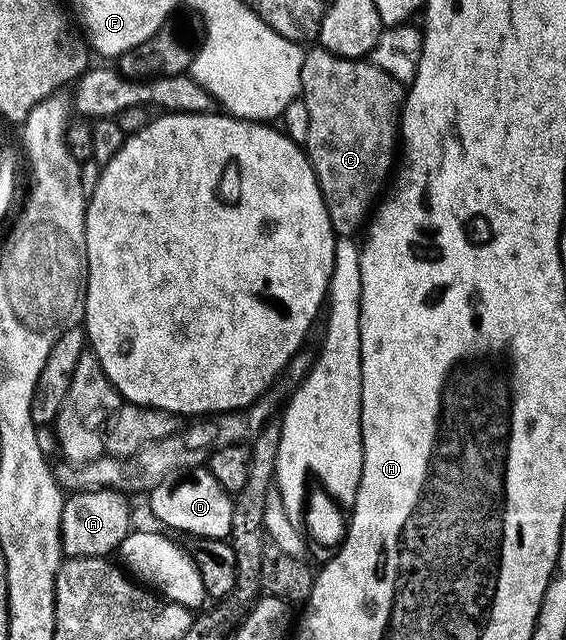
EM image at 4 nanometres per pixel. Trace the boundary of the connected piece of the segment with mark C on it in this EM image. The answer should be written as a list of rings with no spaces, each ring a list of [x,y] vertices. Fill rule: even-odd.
[[[318,45],[312,46],[310,50],[303,56],[300,75],[301,104],[307,110],[305,150],[336,236],[355,237],[368,222],[380,198],[379,190],[391,171],[391,162],[394,159],[396,162],[397,144],[401,139],[405,87],[389,77],[385,69],[366,58],[346,59]]]

